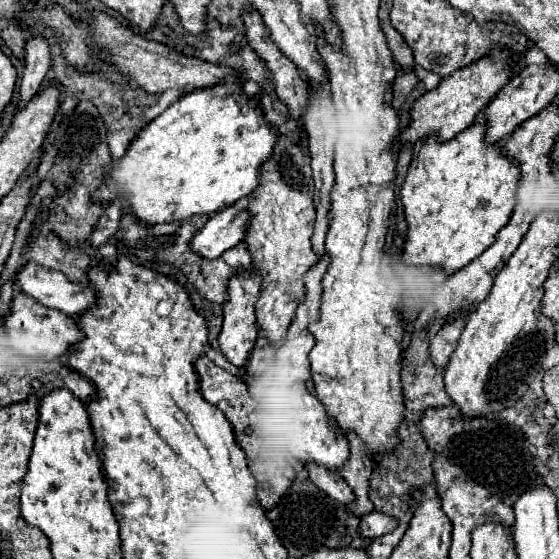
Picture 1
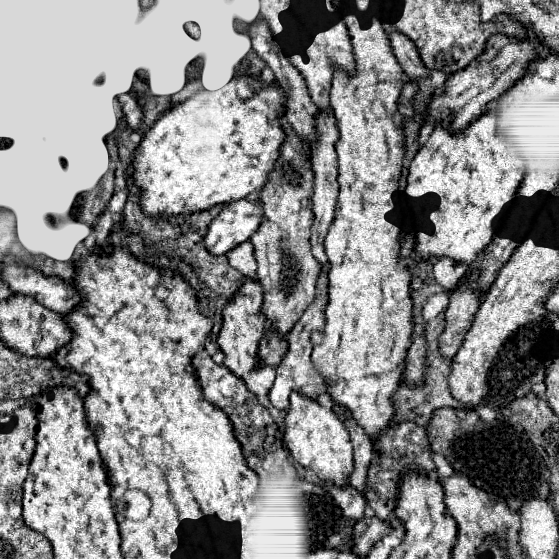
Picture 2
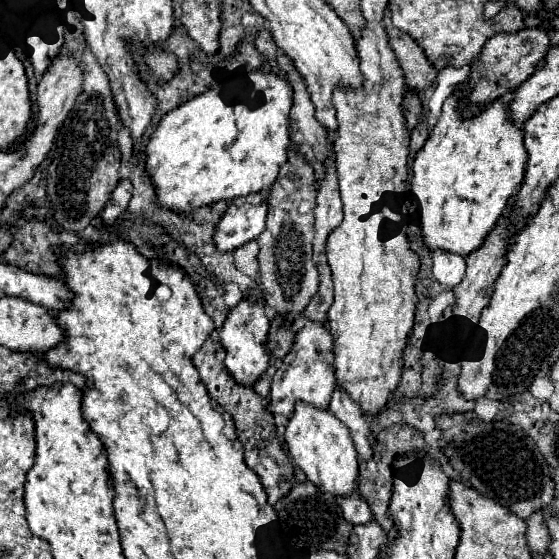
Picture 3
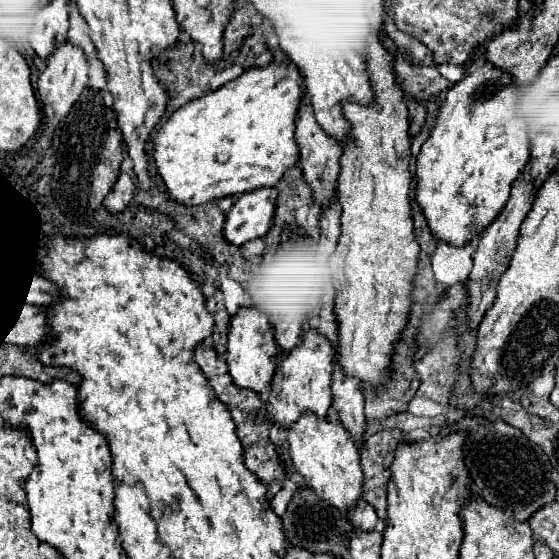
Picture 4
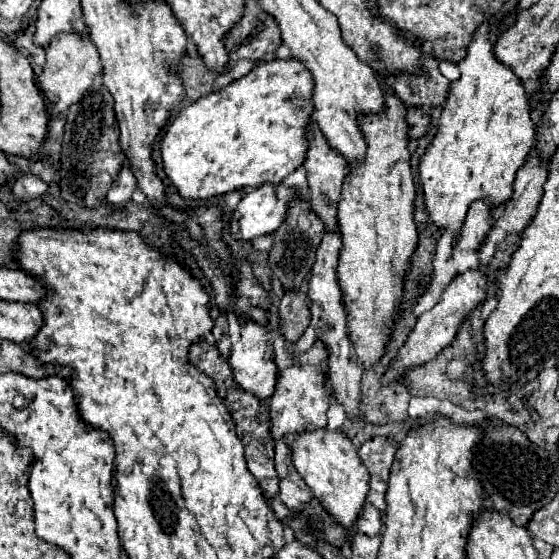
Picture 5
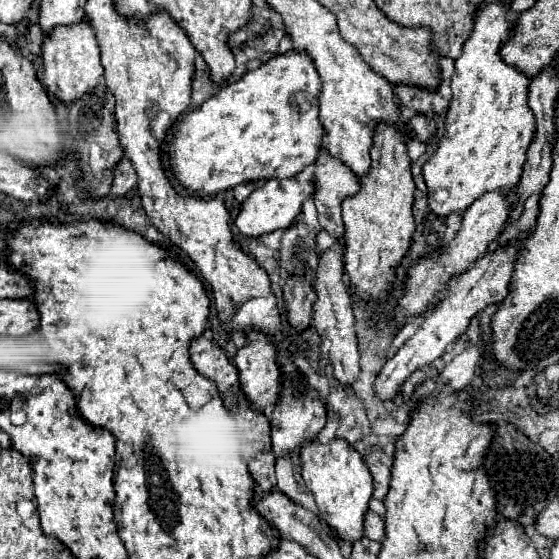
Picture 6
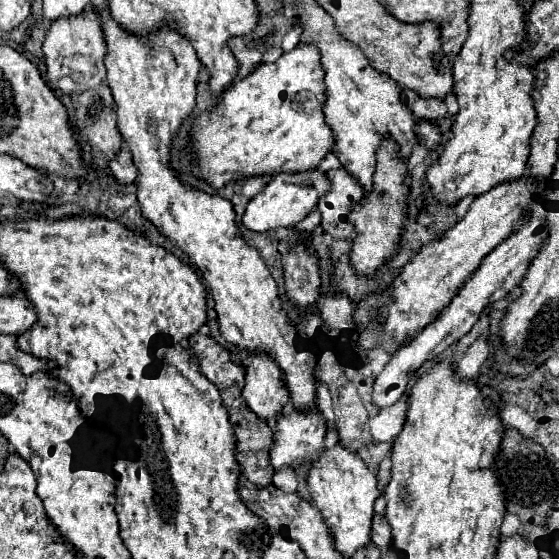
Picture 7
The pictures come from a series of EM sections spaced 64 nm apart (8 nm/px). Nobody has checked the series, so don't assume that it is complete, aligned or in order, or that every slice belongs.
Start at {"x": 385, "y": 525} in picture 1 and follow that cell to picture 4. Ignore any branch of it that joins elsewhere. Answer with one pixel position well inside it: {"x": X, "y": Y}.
{"x": 366, "y": 546}

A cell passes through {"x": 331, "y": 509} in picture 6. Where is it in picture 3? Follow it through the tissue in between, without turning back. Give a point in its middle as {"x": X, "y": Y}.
{"x": 321, "y": 446}

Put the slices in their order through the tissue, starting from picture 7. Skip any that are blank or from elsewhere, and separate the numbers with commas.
7, 6, 5, 4, 3, 2, 1

